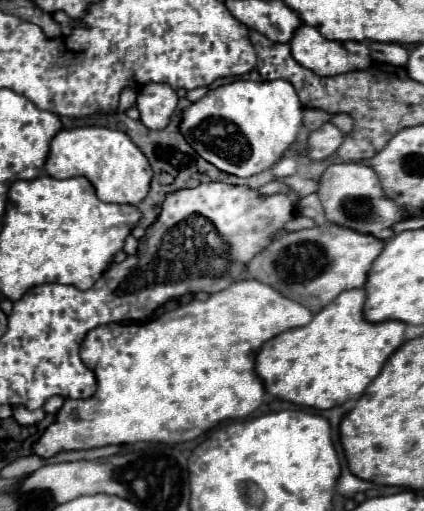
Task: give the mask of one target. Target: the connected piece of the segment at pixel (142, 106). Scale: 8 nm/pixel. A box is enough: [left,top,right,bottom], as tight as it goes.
[137,83,177,129]

